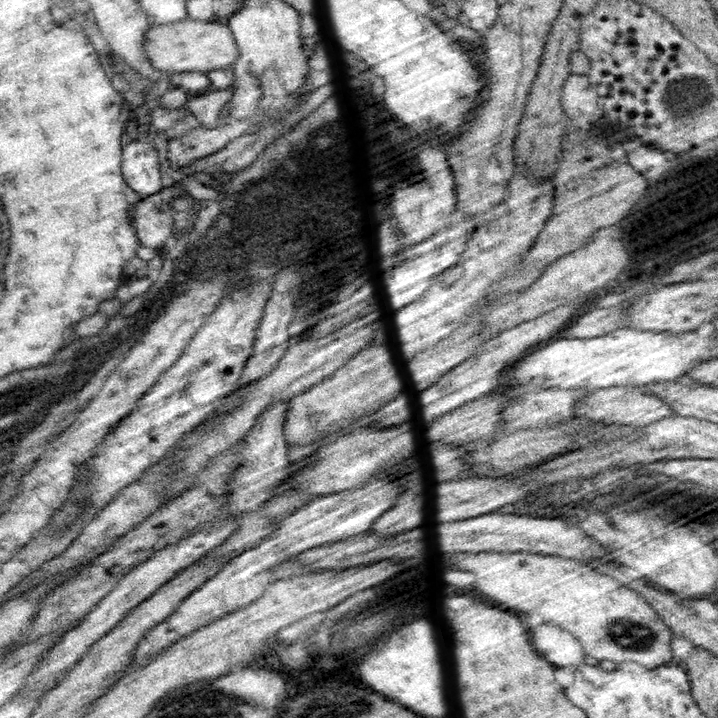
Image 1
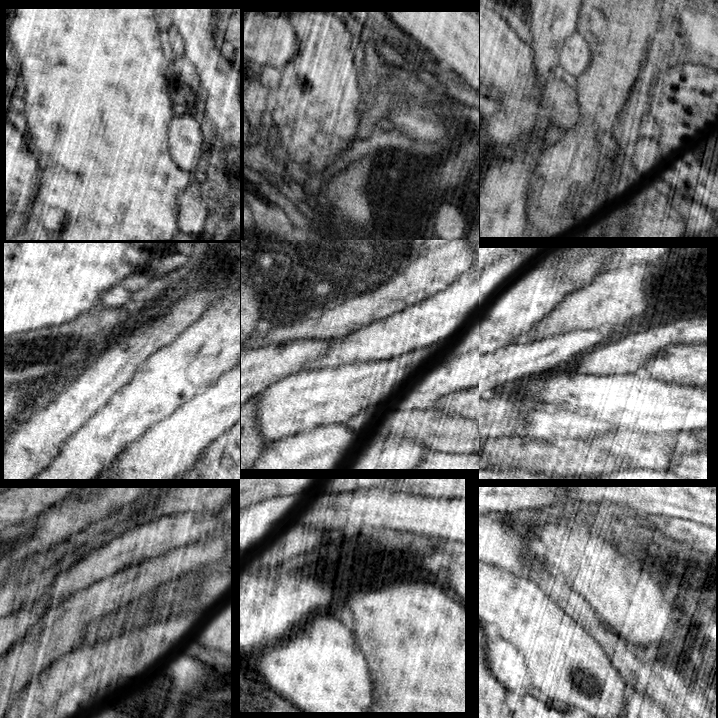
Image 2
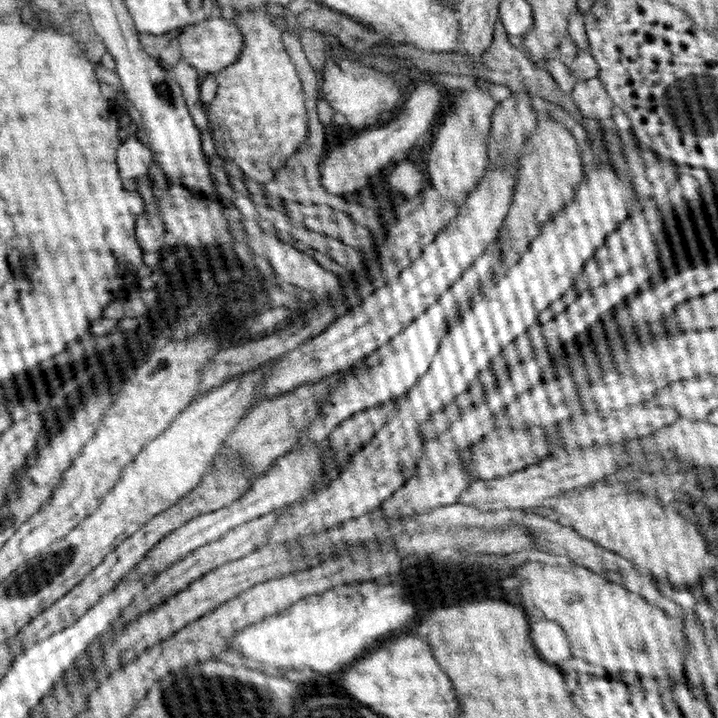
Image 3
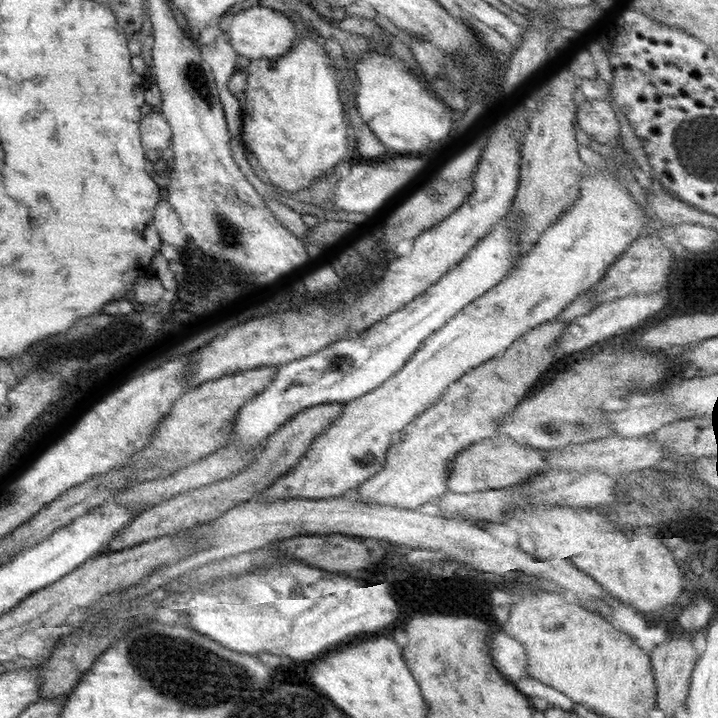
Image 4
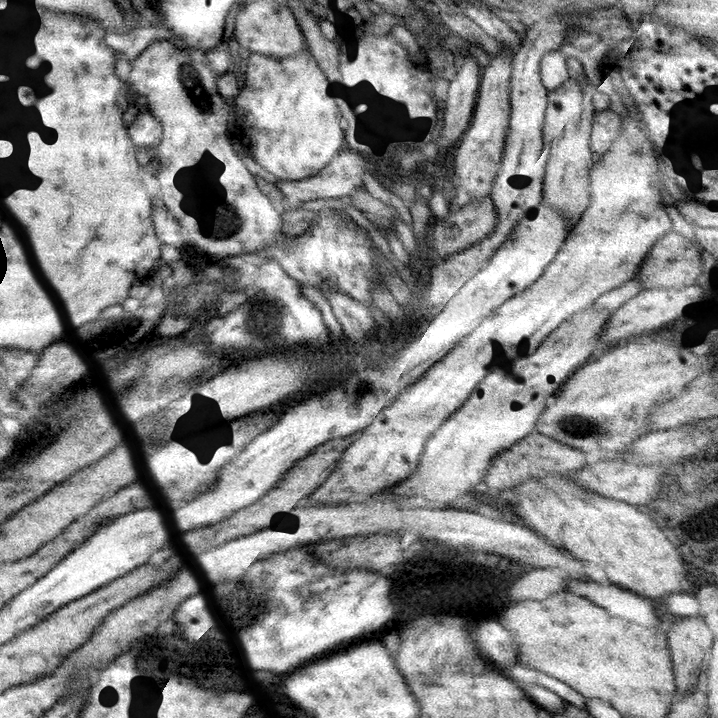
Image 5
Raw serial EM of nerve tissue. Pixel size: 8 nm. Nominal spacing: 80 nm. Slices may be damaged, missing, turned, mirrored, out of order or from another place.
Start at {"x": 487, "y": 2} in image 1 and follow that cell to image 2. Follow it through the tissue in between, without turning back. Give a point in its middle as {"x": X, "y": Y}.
{"x": 577, "y": 54}

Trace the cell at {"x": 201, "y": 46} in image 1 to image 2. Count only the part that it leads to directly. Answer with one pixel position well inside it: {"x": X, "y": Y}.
{"x": 257, "y": 37}

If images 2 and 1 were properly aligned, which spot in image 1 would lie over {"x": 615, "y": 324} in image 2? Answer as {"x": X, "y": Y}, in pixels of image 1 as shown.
{"x": 608, "y": 280}

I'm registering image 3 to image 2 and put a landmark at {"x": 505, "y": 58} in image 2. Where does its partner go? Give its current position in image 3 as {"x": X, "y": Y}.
{"x": 441, "y": 31}

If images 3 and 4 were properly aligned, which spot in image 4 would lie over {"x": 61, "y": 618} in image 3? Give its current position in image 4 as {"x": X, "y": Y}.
{"x": 1, "y": 559}

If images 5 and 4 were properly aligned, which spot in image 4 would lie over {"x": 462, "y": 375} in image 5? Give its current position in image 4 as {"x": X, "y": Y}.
{"x": 432, "y": 371}

